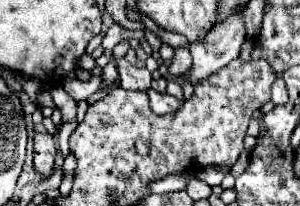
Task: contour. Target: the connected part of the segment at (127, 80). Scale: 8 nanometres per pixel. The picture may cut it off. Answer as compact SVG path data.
M124 41L120 45L114 47L114 53L112 53L112 59L116 61L118 65L118 75L120 75L120 85L124 89L132 89L132 91L148 91L150 89L150 83L152 83L152 75L148 69L138 69L134 65L130 65L124 55L126 51L130 49L130 45Z

